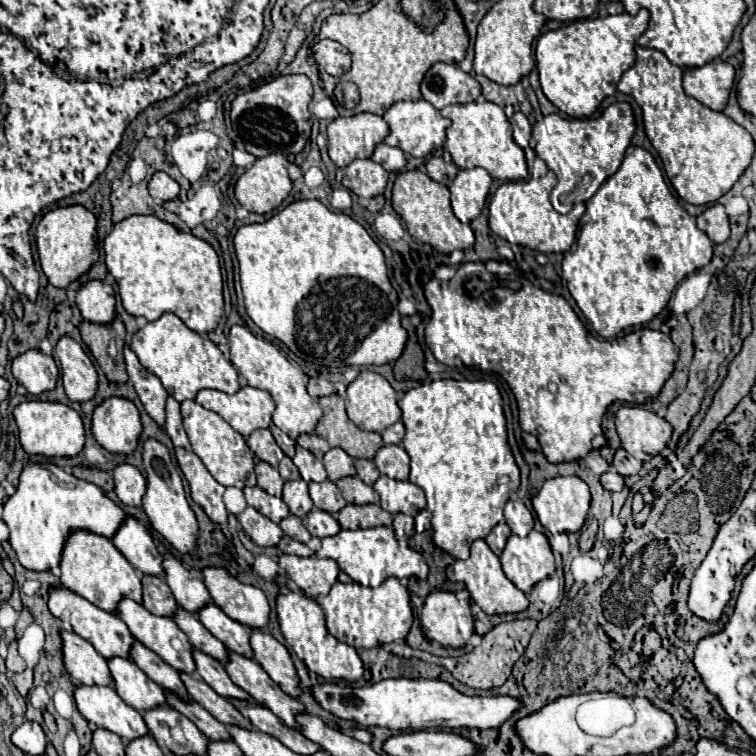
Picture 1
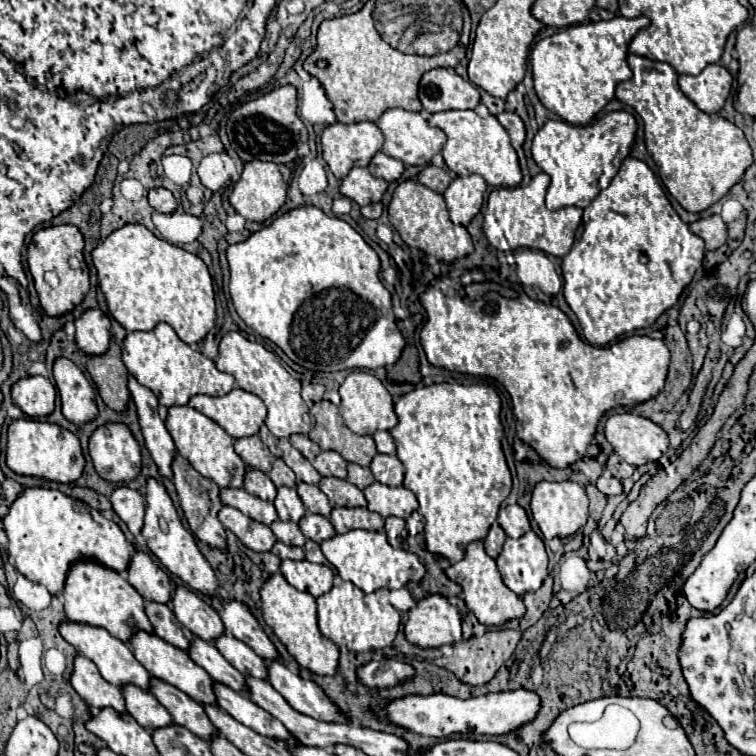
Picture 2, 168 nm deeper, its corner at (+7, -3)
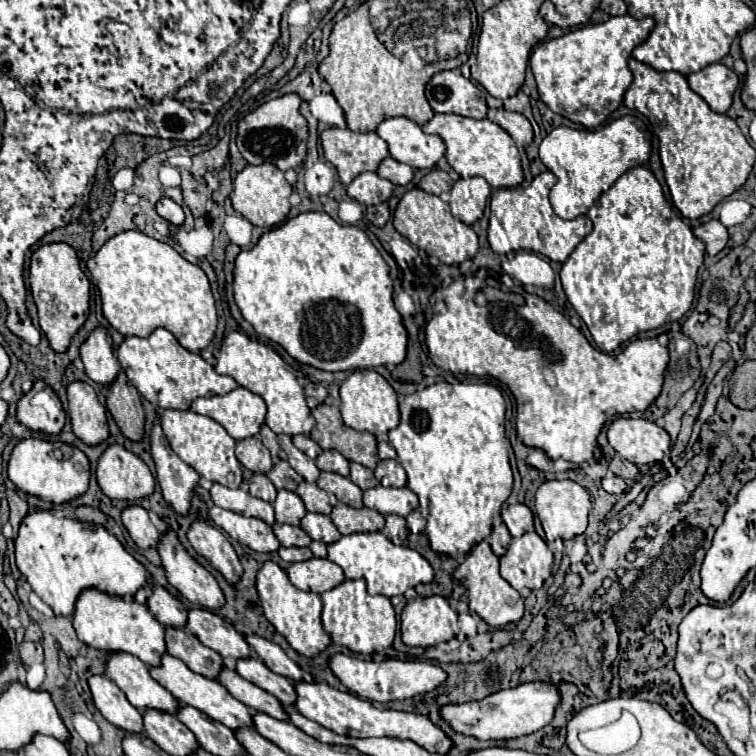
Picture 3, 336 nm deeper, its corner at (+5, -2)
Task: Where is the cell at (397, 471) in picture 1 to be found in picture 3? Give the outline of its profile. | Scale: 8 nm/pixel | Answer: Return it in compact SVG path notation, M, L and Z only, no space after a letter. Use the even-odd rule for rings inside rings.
M379 461L375 469L375 477L383 487L405 487L407 485L407 473L397 461Z

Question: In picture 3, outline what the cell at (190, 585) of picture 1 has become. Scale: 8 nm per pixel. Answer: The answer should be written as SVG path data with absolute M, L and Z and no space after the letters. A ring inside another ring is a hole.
M191 609L187 631L191 631L205 647L217 651L221 657L231 659L249 659L253 657L249 643L245 637L225 619L207 611L207 609Z

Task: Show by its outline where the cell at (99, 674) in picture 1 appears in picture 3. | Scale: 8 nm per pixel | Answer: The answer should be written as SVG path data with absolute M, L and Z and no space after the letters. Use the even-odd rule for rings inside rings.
M93 675L89 679L93 701L101 715L125 733L143 733L143 715L127 701L125 693L105 675Z

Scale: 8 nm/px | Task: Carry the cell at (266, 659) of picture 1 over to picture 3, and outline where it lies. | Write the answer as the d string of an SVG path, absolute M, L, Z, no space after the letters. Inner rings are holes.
M297 683L295 689L297 689L295 707L299 709L299 713L323 725L325 729L335 731L337 735L347 735L355 739L367 739L367 737L395 737L401 741L407 739L427 749L429 753L441 753L441 755L447 755L453 749L453 741L445 735L445 731L425 715L407 713L407 711L381 711L375 709L369 701L359 699L357 695L351 693L337 691L327 683Z

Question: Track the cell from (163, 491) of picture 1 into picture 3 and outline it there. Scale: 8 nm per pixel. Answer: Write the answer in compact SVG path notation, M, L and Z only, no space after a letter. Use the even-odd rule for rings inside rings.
M167 533L157 549L169 585L175 587L189 603L201 605L201 609L207 611L217 611L225 605L223 591L219 589L215 577L187 555L175 533Z

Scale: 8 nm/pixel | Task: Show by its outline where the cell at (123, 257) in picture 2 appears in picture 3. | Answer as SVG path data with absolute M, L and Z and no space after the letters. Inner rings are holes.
M123 231L87 261L87 269L97 289L101 287L105 319L123 337L149 337L157 327L163 327L191 353L199 353L211 343L217 327L217 309L207 275L199 265L185 261L171 245L141 231Z

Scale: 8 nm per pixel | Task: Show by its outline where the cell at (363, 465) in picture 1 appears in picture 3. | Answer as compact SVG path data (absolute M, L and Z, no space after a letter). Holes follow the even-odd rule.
M351 463L351 475L349 475L349 479L351 479L359 489L363 489L363 491L379 485L379 481L375 479L373 471L367 469L367 467L363 467L363 465L359 465L359 463Z

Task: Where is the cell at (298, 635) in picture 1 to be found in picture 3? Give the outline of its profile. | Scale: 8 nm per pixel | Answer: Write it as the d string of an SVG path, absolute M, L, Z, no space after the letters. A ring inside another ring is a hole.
M265 561L263 567L259 569L257 591L259 591L259 599L261 599L261 607L265 611L265 617L289 641L289 645L297 653L301 653L305 657L313 657L331 643L331 637L325 633L325 629L321 625L321 597L317 593L297 589L289 581L287 573L275 561Z

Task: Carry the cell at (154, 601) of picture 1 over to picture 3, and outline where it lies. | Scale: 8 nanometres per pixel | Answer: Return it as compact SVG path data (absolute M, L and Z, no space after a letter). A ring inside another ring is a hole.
M175 627L165 629L165 641L167 641L167 653L181 659L193 673L199 673L207 679L217 681L221 669L225 667L223 657L215 655L209 647L203 647L195 635L191 635L187 629L179 631Z

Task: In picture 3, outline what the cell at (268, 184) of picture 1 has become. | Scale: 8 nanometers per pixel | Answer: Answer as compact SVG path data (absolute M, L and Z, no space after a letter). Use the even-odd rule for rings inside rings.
M271 163L263 165L247 165L233 181L233 195L231 203L237 213L241 213L245 219L249 219L255 227L277 227L279 223L285 221L289 215L289 195L293 193L293 187L285 181L283 171L279 171Z

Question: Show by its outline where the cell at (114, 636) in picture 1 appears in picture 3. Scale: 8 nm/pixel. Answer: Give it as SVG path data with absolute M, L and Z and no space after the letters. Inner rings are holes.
M119 653L107 657L105 675L119 685L129 703L139 711L159 709L175 715L181 709L177 699L149 675L149 667L143 661L135 659L135 655Z

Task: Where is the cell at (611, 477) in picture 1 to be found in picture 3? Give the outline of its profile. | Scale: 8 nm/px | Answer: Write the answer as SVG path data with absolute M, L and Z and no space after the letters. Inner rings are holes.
M607 475L607 477L603 479L603 487L605 487L609 493L617 493L617 495L623 495L623 493L627 491L627 483L625 483L621 477L617 477L617 475Z

